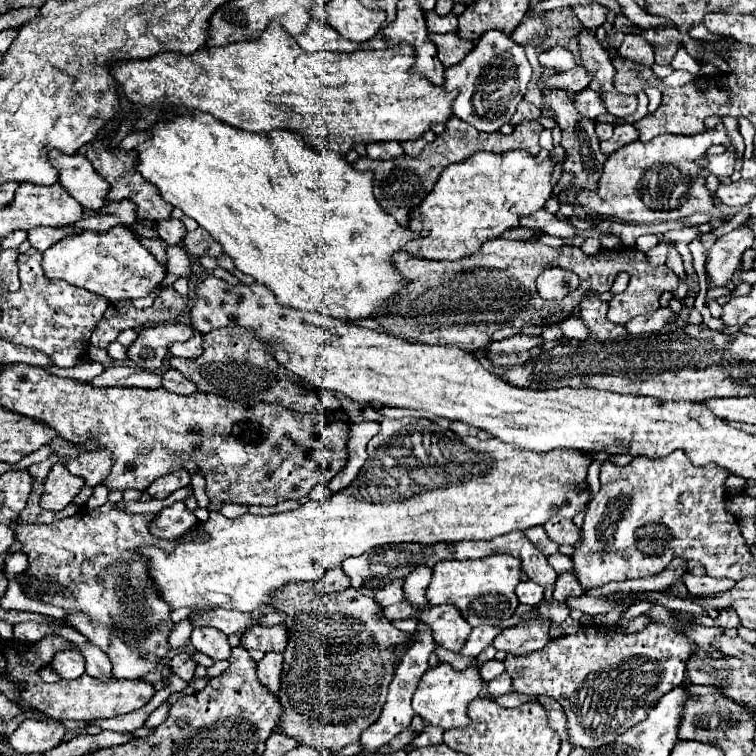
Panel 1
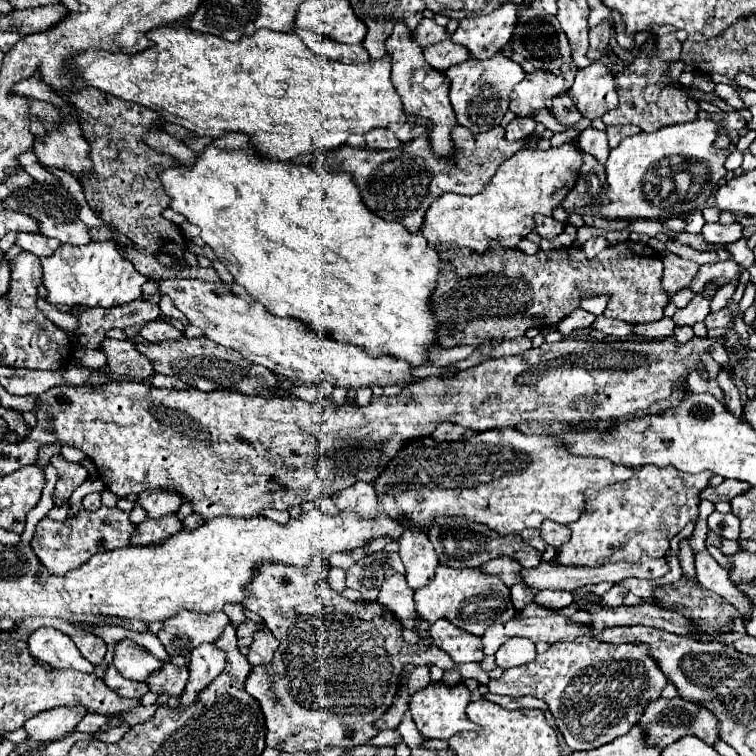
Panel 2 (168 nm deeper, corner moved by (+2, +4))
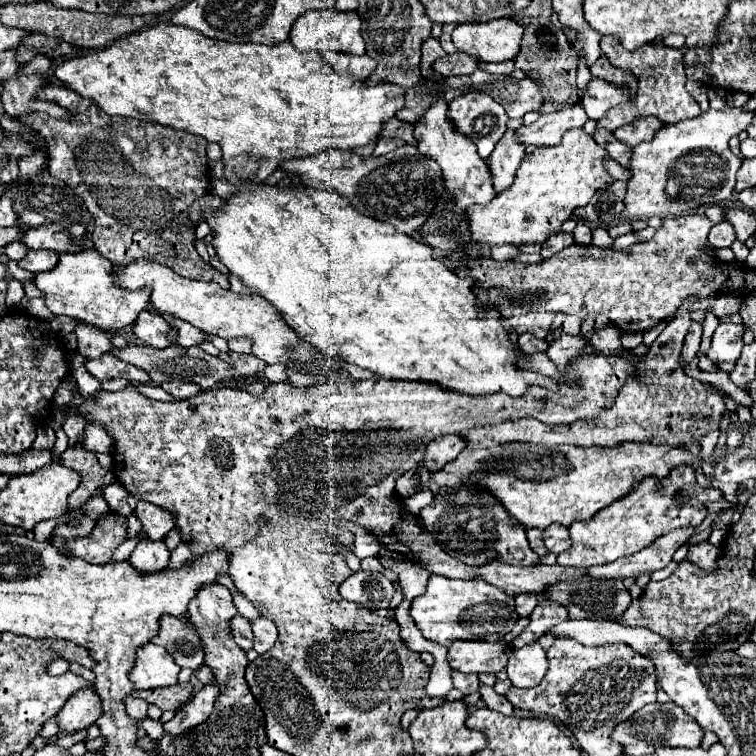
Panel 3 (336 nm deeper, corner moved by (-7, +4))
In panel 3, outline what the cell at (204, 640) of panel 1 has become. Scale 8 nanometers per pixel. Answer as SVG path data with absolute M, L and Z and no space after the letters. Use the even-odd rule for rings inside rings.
M213 677L211 683L203 685L195 697L185 705L181 707L175 717L171 721L167 721L163 727L167 733L173 733L173 735L179 735L183 731L189 731L191 727L199 725L201 721L205 721L209 717L209 713L213 711L213 703L215 699L219 697L219 683L217 679Z

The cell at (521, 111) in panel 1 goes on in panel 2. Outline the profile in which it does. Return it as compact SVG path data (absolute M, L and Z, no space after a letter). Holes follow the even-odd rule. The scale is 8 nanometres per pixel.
M516 117L512 123L506 125L506 141L518 141L532 135L532 119L530 117Z

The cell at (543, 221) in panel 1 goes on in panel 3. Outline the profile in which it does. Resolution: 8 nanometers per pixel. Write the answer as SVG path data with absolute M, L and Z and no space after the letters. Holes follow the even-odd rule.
M559 231L559 233L551 235L547 241L543 241L541 255L543 255L543 259L549 259L551 255L559 253L561 249L565 249L565 247L569 247L569 245L573 245L573 243L575 243L573 233L563 233L563 231Z

